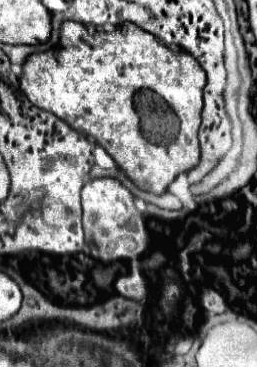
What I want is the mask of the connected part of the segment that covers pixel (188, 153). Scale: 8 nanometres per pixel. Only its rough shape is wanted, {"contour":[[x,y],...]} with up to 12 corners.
{"contour":[[66,21],[20,91],[164,193],[200,163],[206,73]]}

